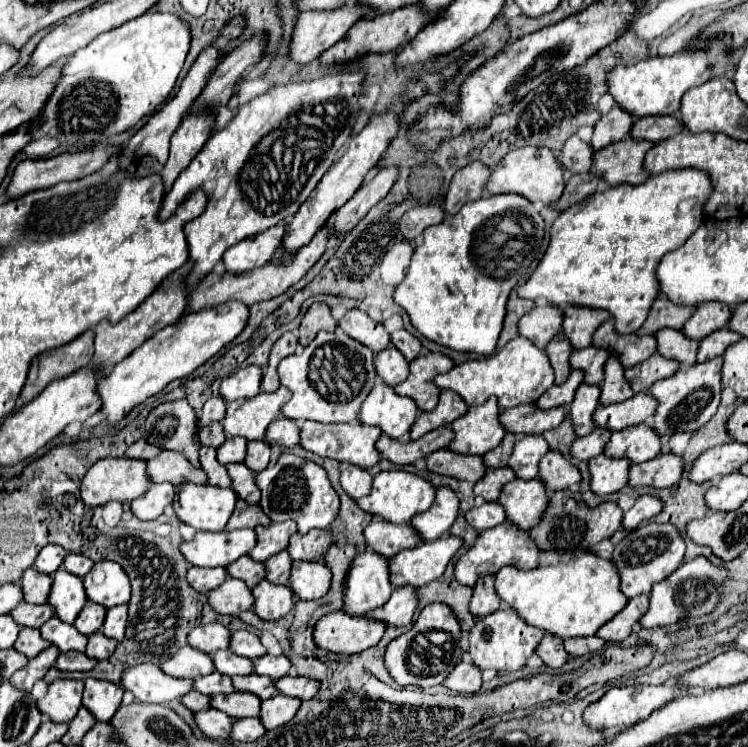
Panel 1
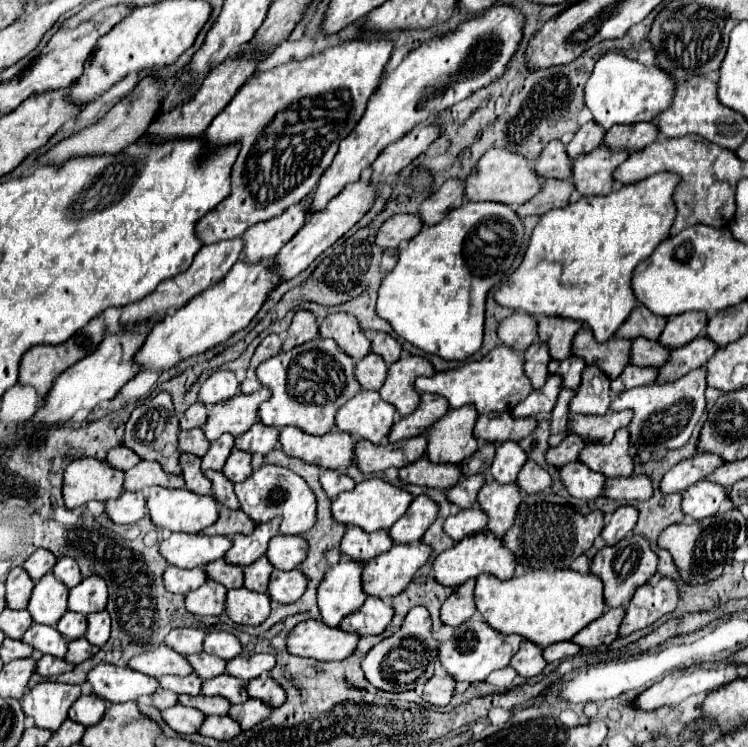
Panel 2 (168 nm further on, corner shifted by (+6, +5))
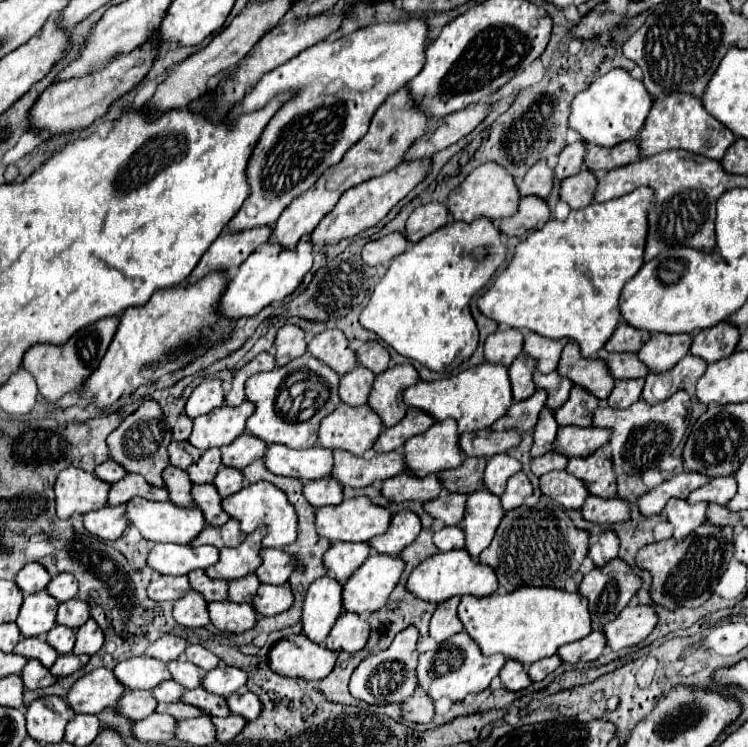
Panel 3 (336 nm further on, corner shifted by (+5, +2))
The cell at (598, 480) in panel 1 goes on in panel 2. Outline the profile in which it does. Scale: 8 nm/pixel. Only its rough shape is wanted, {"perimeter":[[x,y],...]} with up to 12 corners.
{"perimeter":[[566,464],[566,490],[580,500],[596,500],[606,476],[586,464]]}

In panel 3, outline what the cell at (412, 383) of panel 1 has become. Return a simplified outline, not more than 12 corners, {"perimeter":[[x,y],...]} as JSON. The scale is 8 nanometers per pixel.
{"perimeter":[[409,363],[375,377],[367,405],[393,427],[405,417],[401,393],[417,381]]}

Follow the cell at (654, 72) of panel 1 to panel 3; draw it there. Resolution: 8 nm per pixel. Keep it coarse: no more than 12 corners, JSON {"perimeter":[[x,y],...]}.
{"perimeter":[[611,69],[575,95],[569,129],[585,145],[637,137],[653,99]]}

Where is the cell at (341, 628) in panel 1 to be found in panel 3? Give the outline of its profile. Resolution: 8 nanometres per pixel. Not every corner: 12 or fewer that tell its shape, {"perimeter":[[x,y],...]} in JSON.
{"perimeter":[[303,633],[269,651],[269,669],[305,681],[325,679],[337,651]]}

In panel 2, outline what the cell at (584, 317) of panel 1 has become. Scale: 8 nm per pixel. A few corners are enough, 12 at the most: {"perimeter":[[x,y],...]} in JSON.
{"perimeter":[[538,318],[538,336],[554,360],[572,354],[576,320]]}

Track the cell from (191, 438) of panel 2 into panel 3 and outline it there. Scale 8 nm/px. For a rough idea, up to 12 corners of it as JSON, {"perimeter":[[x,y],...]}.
{"perimeter":[[187,441],[169,443],[169,465],[187,469],[201,455]]}

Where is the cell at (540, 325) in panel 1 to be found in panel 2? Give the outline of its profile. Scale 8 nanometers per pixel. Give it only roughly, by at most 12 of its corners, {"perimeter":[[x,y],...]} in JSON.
{"perimeter":[[516,312],[498,326],[498,338],[526,352],[536,340],[536,318]]}

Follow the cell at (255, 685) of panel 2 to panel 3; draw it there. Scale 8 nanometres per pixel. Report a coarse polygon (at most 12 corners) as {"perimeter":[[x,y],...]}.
{"perimeter":[[251,691],[227,697],[229,711],[253,721],[261,701]]}

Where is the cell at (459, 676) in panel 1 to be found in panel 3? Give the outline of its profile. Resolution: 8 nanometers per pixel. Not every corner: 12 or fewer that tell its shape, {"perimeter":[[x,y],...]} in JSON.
{"perimeter":[[415,693],[401,703],[405,723],[429,723],[433,701]]}

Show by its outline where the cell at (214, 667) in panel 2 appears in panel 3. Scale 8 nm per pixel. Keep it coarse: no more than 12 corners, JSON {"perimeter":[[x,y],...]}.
{"perimeter":[[185,659],[167,663],[171,679],[185,689],[201,685],[205,671]]}

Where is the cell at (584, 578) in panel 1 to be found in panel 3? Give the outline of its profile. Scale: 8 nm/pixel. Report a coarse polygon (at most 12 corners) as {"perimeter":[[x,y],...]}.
{"perimeter":[[579,593],[465,595],[457,615],[483,655],[525,667],[591,633]]}

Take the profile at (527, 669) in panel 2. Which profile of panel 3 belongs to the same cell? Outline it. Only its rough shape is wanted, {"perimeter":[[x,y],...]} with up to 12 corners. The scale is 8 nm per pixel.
{"perimeter":[[513,659],[505,661],[499,679],[507,691],[531,685],[525,667]]}

